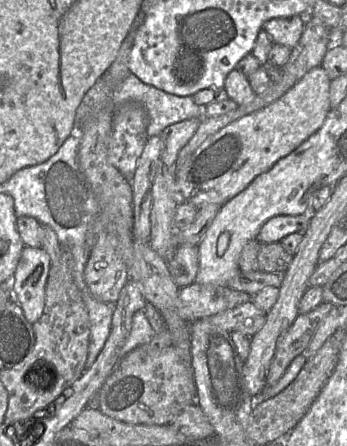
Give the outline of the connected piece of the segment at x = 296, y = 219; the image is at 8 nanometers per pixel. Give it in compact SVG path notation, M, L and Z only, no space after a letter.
M310 213L301 215L278 215L263 224L256 240L262 244L280 242L292 233L304 233L311 219Z

